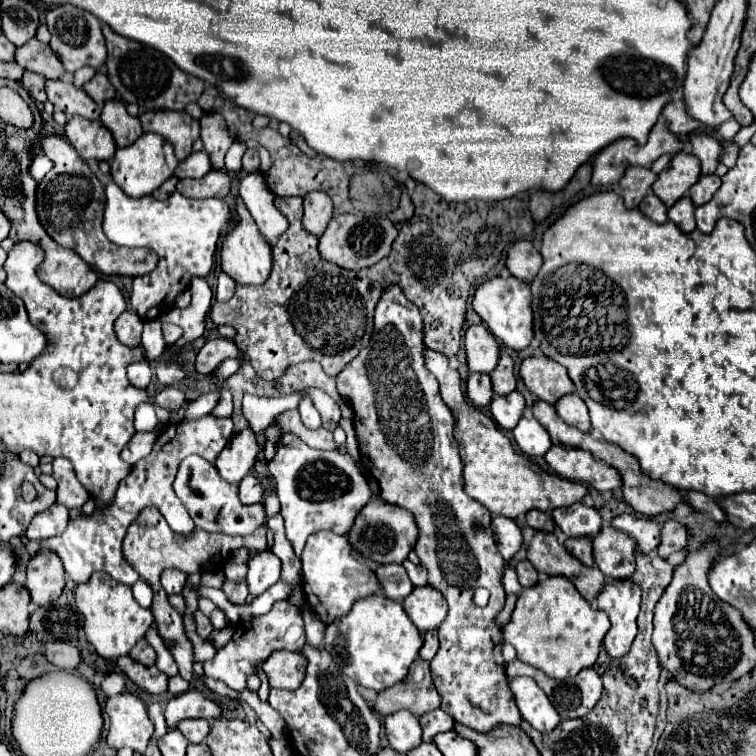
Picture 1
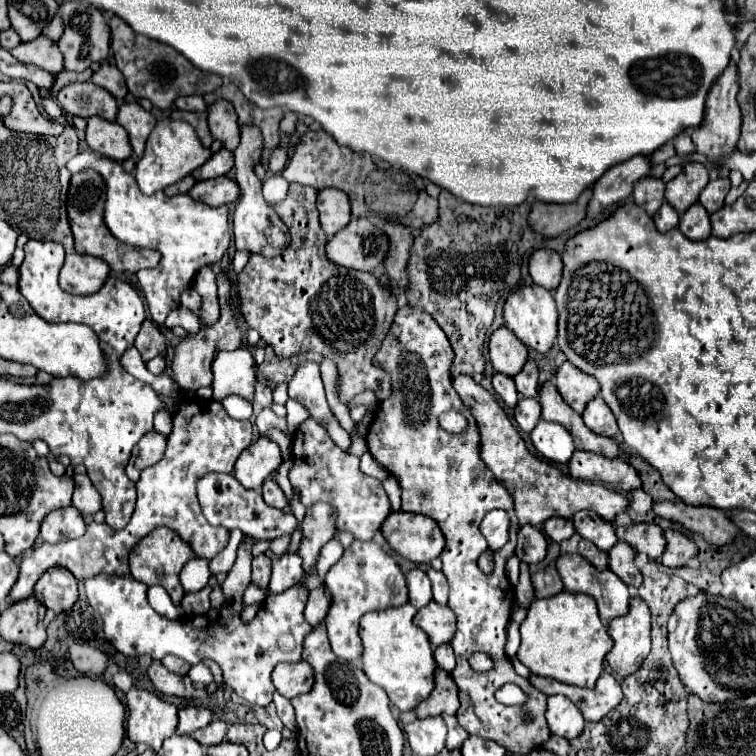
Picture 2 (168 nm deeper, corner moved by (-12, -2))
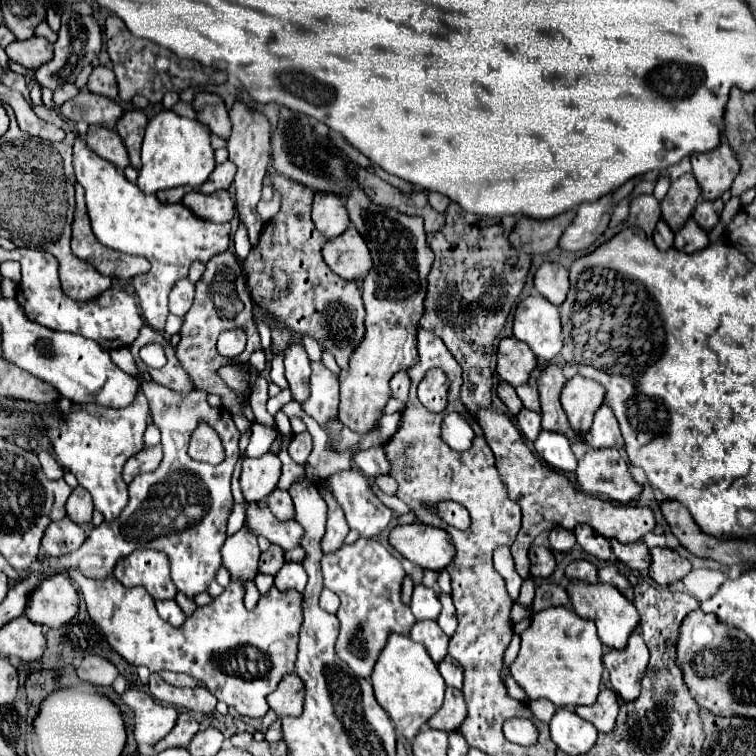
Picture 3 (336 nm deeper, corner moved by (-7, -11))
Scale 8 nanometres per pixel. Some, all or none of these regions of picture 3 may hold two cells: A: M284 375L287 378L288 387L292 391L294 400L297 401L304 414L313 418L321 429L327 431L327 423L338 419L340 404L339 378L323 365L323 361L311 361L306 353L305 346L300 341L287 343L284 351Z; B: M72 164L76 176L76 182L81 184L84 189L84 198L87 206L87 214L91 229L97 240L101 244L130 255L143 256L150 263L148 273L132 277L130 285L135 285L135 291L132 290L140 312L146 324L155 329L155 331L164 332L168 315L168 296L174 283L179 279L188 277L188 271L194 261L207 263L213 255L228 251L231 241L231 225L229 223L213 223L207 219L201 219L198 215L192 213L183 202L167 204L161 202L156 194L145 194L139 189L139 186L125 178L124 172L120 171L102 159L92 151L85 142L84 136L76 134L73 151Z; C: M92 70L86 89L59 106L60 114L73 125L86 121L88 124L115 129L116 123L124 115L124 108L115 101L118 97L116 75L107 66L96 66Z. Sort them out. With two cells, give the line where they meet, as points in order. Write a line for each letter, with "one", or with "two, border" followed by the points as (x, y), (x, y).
A: two, border (311, 361), (307, 397), (299, 403)
B: one
C: two, border (85, 89), (100, 94), (114, 100)

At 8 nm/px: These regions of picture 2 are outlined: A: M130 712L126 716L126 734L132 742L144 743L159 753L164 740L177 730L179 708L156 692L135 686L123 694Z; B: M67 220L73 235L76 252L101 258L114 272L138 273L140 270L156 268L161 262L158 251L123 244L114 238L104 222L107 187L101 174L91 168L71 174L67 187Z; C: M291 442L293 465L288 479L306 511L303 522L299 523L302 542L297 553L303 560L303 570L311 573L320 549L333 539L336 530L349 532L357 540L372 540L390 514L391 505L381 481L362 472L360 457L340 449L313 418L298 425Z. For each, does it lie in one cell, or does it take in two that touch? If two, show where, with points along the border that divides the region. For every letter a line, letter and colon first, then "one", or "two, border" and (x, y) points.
A: one
B: one
C: two, border (306, 512), (319, 502), (329, 504), (333, 509), (333, 524), (336, 529)

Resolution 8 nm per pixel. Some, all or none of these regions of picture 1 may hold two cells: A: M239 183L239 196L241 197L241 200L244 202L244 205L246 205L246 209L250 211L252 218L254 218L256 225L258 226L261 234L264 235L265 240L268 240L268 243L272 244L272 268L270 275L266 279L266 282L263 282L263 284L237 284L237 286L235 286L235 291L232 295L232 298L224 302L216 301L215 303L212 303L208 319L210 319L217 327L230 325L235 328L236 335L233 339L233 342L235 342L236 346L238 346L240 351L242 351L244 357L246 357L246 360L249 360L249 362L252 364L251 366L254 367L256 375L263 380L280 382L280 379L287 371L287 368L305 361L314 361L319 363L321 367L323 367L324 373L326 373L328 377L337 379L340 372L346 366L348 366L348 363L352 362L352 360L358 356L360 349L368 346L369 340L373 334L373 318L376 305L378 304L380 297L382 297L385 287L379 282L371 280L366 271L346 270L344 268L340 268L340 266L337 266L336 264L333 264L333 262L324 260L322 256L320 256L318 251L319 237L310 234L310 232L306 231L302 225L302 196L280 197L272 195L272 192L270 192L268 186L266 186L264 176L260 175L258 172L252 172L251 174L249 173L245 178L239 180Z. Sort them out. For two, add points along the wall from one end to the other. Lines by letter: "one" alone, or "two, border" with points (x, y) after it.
A: two, border (275, 196), (273, 204), (284, 216), (287, 226), (272, 244)

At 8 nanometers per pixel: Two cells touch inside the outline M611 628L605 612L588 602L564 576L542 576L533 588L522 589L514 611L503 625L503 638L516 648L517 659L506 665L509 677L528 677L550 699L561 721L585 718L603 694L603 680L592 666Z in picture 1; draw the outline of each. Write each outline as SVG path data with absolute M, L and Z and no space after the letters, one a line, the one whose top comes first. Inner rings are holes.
M542 576L533 588L522 589L517 596L511 617L502 627L502 632L505 642L516 648L517 660L539 668L549 678L564 680L578 675L584 668L594 666L609 628L611 623L605 612L601 612L594 603L584 599L568 578Z
M517 659L509 662L505 670L506 675L509 677L520 676L532 678L532 681L537 686L540 686L540 689L544 690L546 696L550 699L550 703L552 703L552 707L560 714L561 721L585 718L594 709L594 706L596 706L596 703L599 702L603 694L603 680L593 667L584 668L584 671L581 671L578 675L564 680L549 678L539 668L524 664L524 662Z

